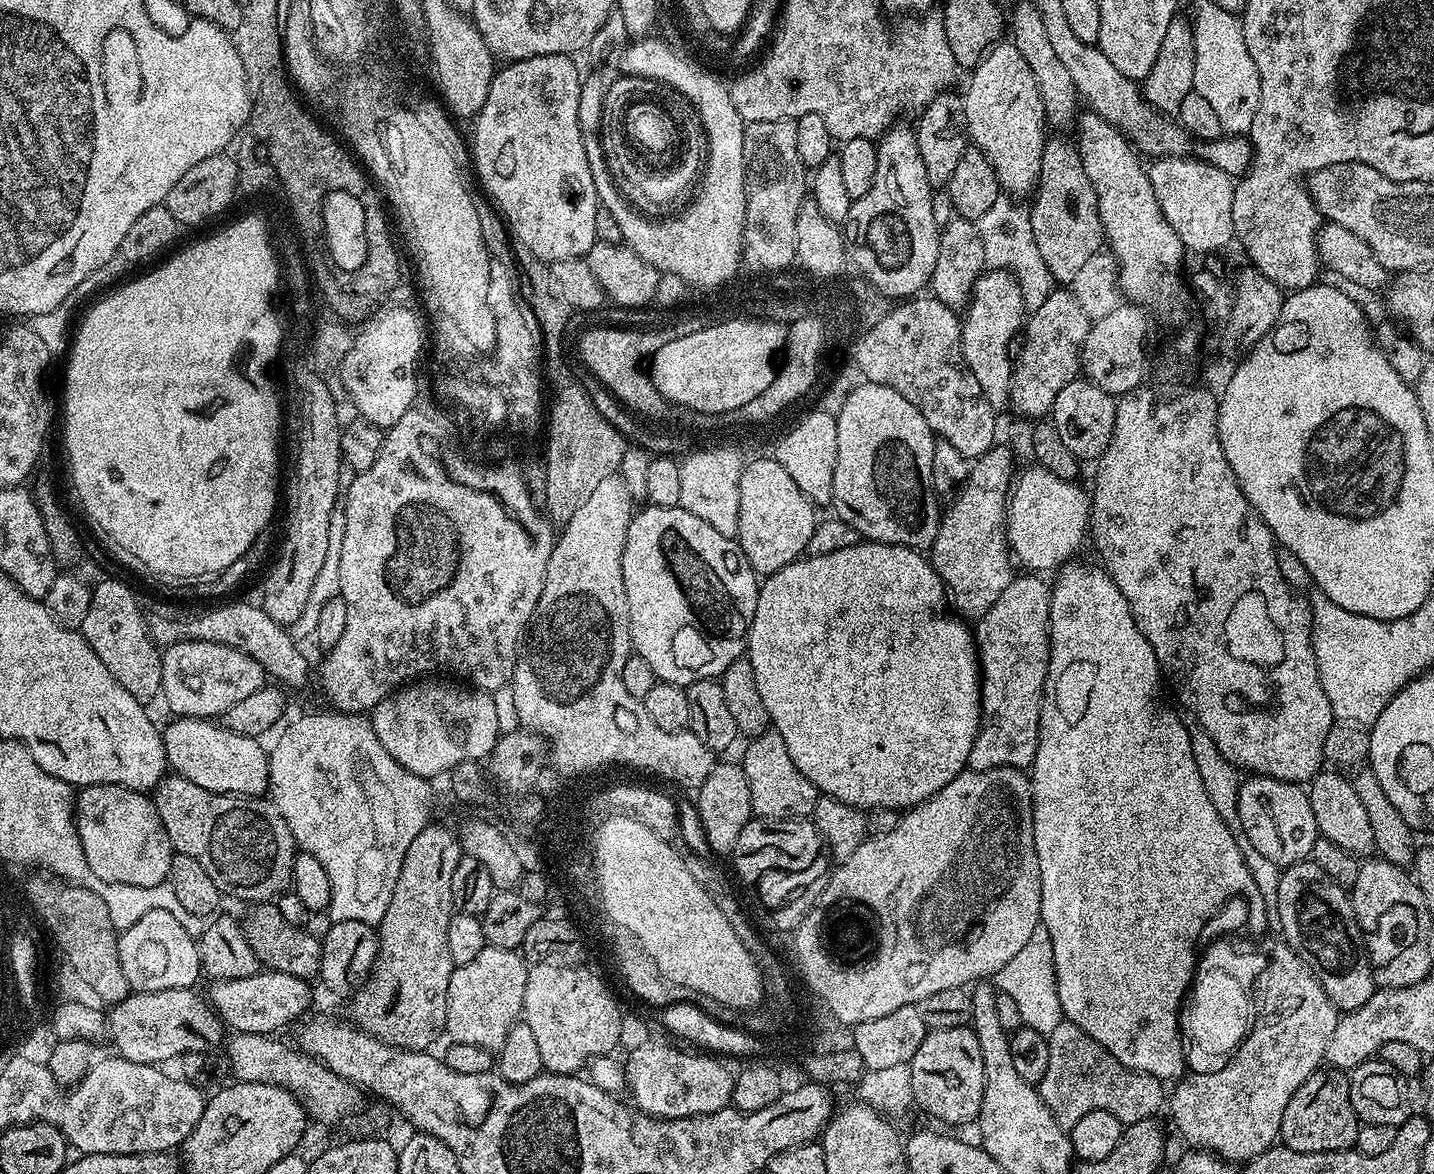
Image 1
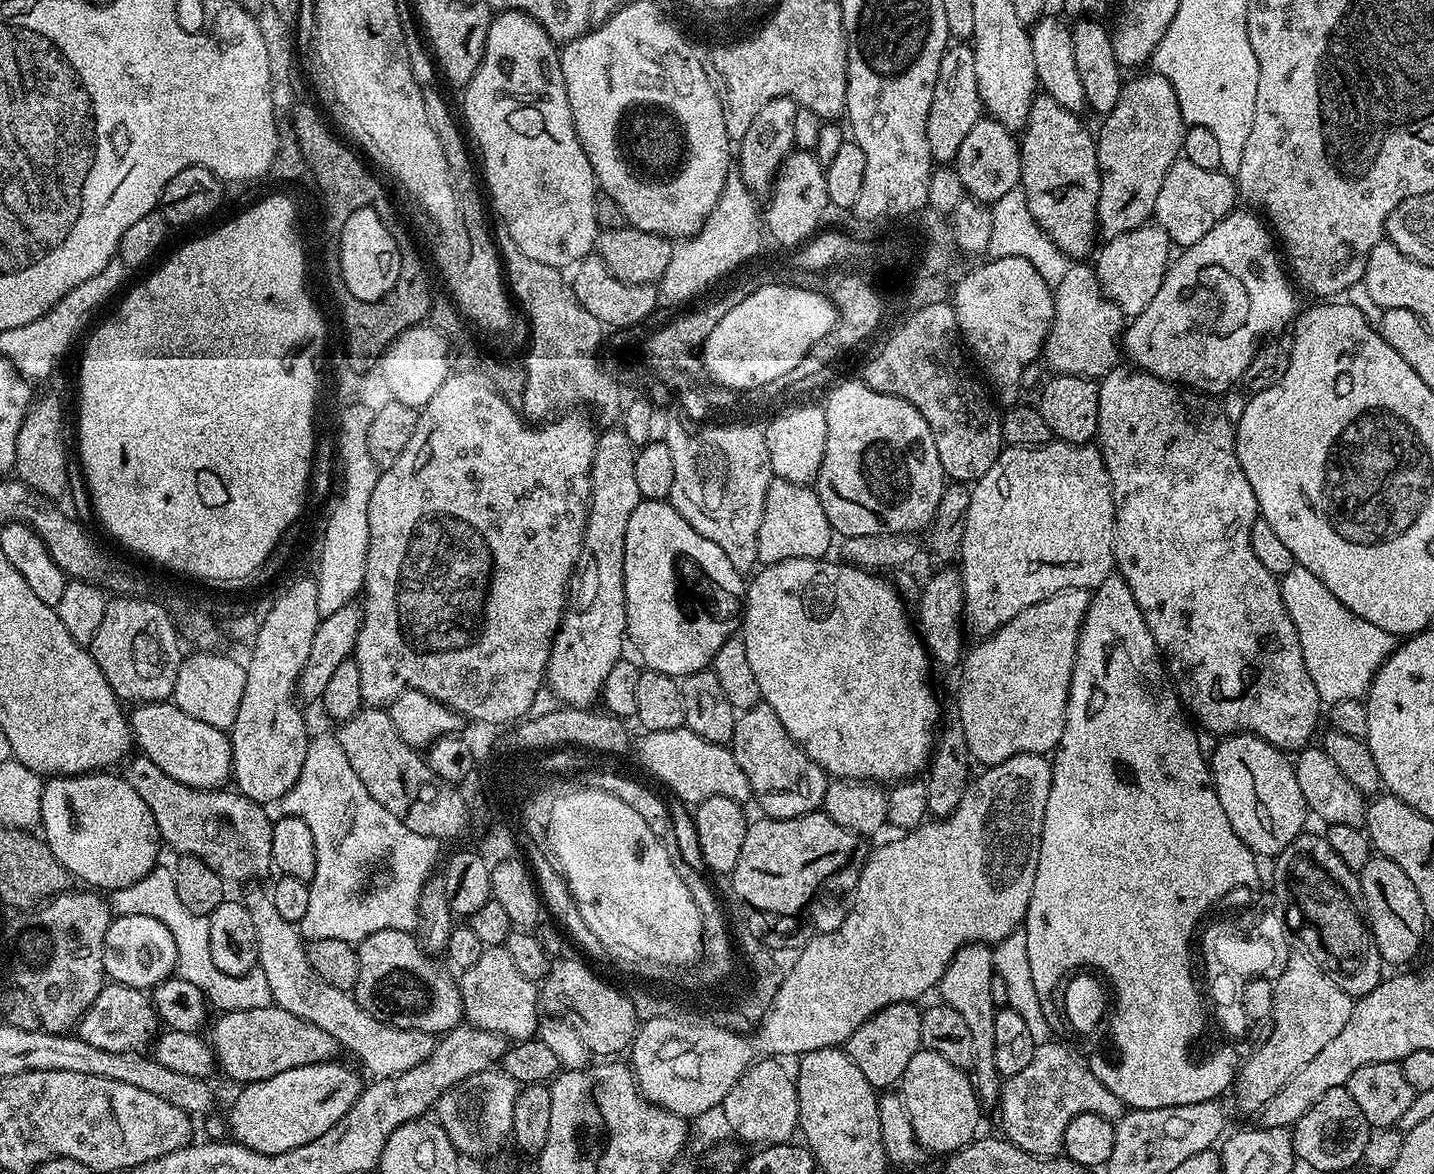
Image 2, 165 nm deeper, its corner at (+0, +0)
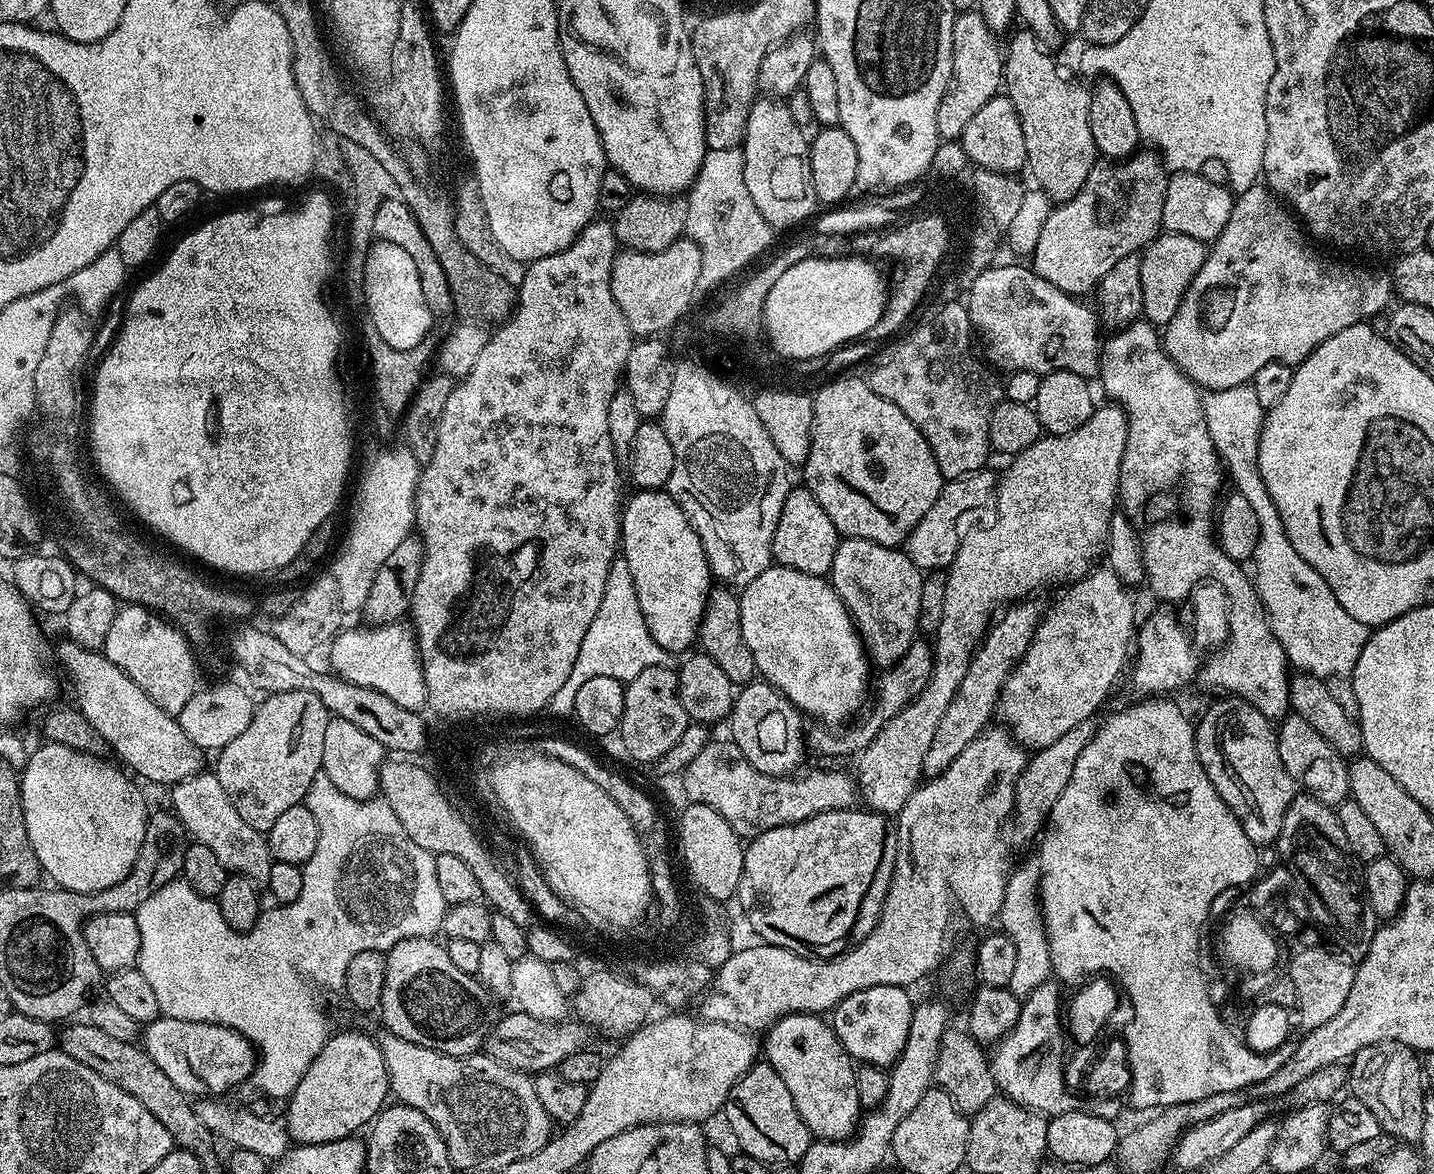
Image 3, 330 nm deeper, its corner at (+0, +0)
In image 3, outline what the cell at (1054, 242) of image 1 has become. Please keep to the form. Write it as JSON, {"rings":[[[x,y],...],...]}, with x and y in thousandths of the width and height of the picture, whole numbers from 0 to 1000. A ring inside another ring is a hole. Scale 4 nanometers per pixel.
{"rings":[[[706,26],[702,32],[703,37],[702,34],[700,75],[713,104],[716,142],[720,143],[720,152],[728,159],[729,166],[741,172],[755,162],[760,145],[766,139],[763,114],[760,114],[759,76],[757,72],[756,75],[757,69],[750,60],[748,62],[734,49],[736,47],[722,29],[711,26]]]}

